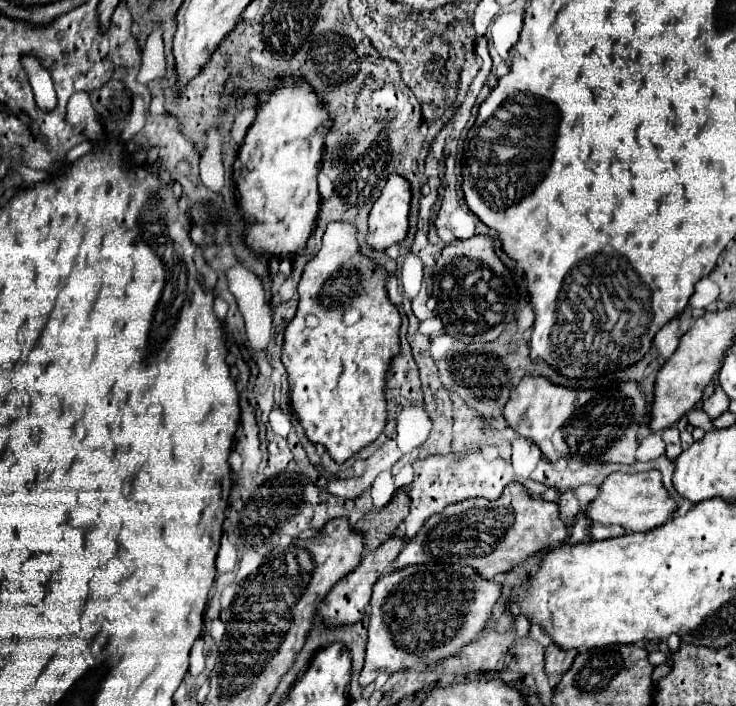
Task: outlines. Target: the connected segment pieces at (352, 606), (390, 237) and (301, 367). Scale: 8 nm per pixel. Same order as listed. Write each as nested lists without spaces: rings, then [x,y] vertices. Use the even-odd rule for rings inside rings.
[[[393,534],[389,540],[385,540],[377,550],[371,550],[363,556],[361,564],[349,572],[341,582],[337,582],[337,586],[333,586],[333,590],[327,594],[325,602],[321,602],[319,610],[317,610],[317,616],[321,620],[325,620],[327,624],[331,626],[341,626],[341,624],[353,624],[353,622],[359,622],[363,616],[365,616],[365,606],[371,598],[371,590],[373,590],[373,584],[377,582],[377,578],[389,570],[389,566],[393,564],[393,560],[399,556],[399,552],[403,550],[403,544],[405,544],[405,538]]]
[[[391,174],[369,212],[367,242],[377,250],[403,242],[409,232],[409,208],[411,184],[401,174]]]
[[[331,222],[327,224],[327,230],[323,234],[323,246],[321,250],[315,254],[313,260],[307,262],[305,270],[303,270],[303,278],[299,282],[299,306],[297,306],[297,314],[293,316],[293,320],[287,324],[285,328],[285,344],[283,344],[283,364],[287,368],[289,374],[289,390],[291,390],[291,408],[295,412],[295,416],[299,418],[301,426],[305,428],[307,438],[313,444],[323,444],[327,448],[327,452],[331,454],[331,458],[335,462],[345,462],[347,458],[351,458],[353,454],[357,454],[361,448],[369,446],[373,440],[379,438],[379,434],[385,428],[385,418],[387,418],[387,400],[385,400],[385,384],[387,384],[387,374],[391,368],[393,358],[401,352],[401,344],[399,344],[399,326],[401,326],[401,316],[395,304],[391,304],[389,296],[387,296],[387,278],[389,272],[379,266],[375,260],[367,258],[365,254],[361,254],[359,250],[359,242],[357,242],[357,228],[351,226],[349,222]]]

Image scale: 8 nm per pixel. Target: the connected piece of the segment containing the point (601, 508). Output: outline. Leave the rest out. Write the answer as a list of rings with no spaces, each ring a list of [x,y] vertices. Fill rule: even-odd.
[[[659,470],[637,474],[613,472],[605,478],[599,496],[589,504],[589,518],[593,518],[595,524],[617,524],[631,532],[647,532],[673,518],[675,510],[677,504],[665,490]]]

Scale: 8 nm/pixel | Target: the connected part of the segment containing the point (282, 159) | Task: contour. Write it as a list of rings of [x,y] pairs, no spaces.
[[[301,76],[275,84],[269,90],[269,100],[259,104],[255,122],[239,148],[239,160],[243,164],[239,204],[247,222],[245,240],[257,252],[265,252],[269,258],[293,256],[305,246],[321,206],[317,174],[325,150],[325,136],[331,130],[329,124],[329,112],[313,86]]]

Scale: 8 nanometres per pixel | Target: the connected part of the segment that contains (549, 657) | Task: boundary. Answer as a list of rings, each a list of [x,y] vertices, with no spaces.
[[[549,644],[545,652],[545,670],[547,674],[563,674],[571,668],[577,650],[563,650],[557,644]]]

